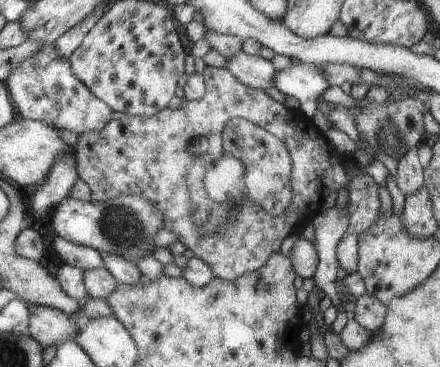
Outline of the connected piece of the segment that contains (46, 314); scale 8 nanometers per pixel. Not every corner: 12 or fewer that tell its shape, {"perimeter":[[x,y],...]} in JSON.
{"perimeter":[[31,306],[25,332],[44,347],[73,339],[79,324],[51,306]]}

